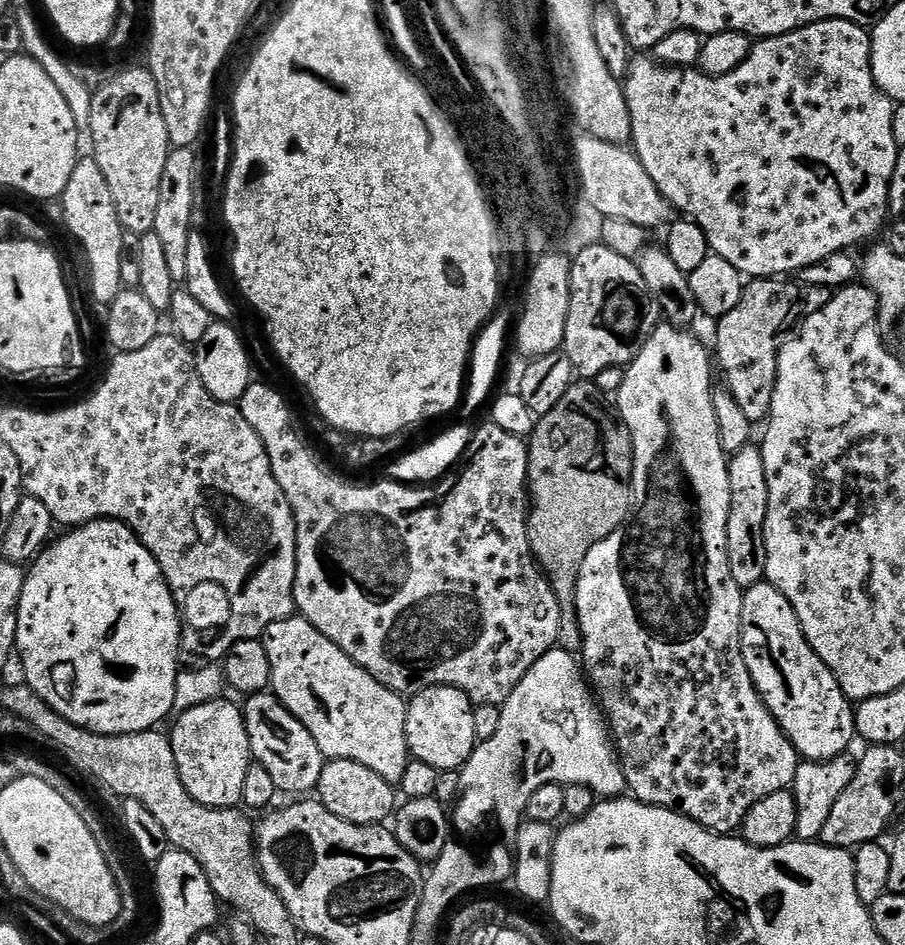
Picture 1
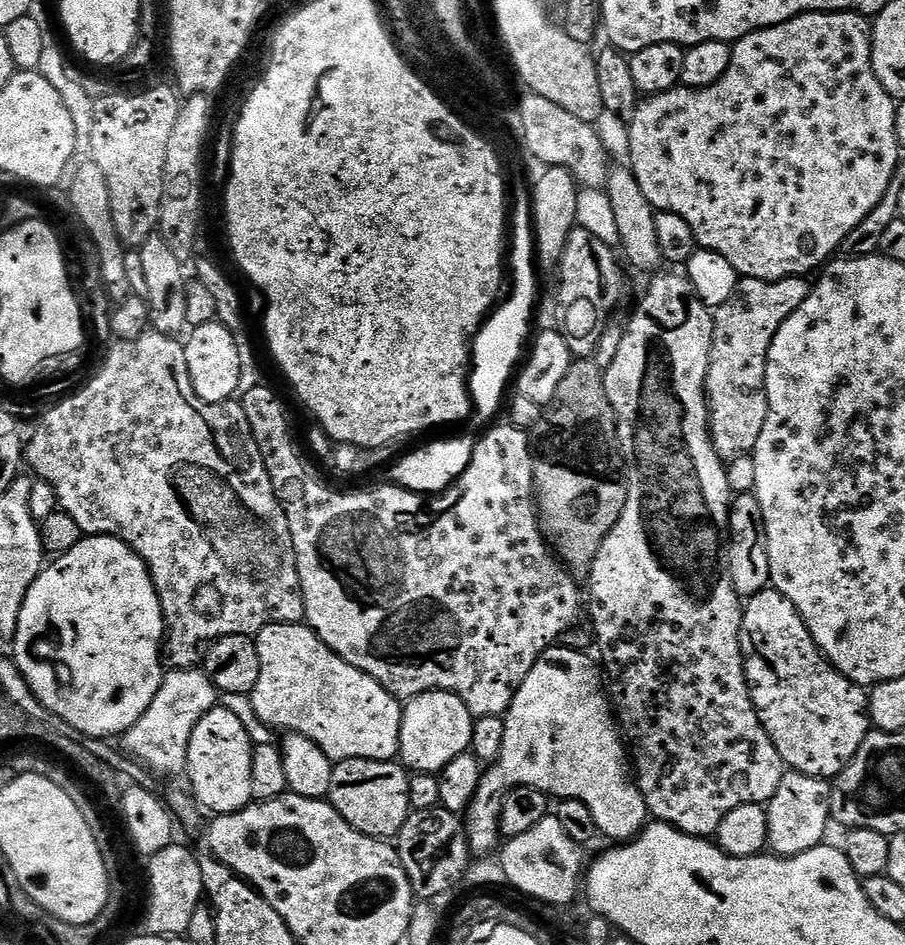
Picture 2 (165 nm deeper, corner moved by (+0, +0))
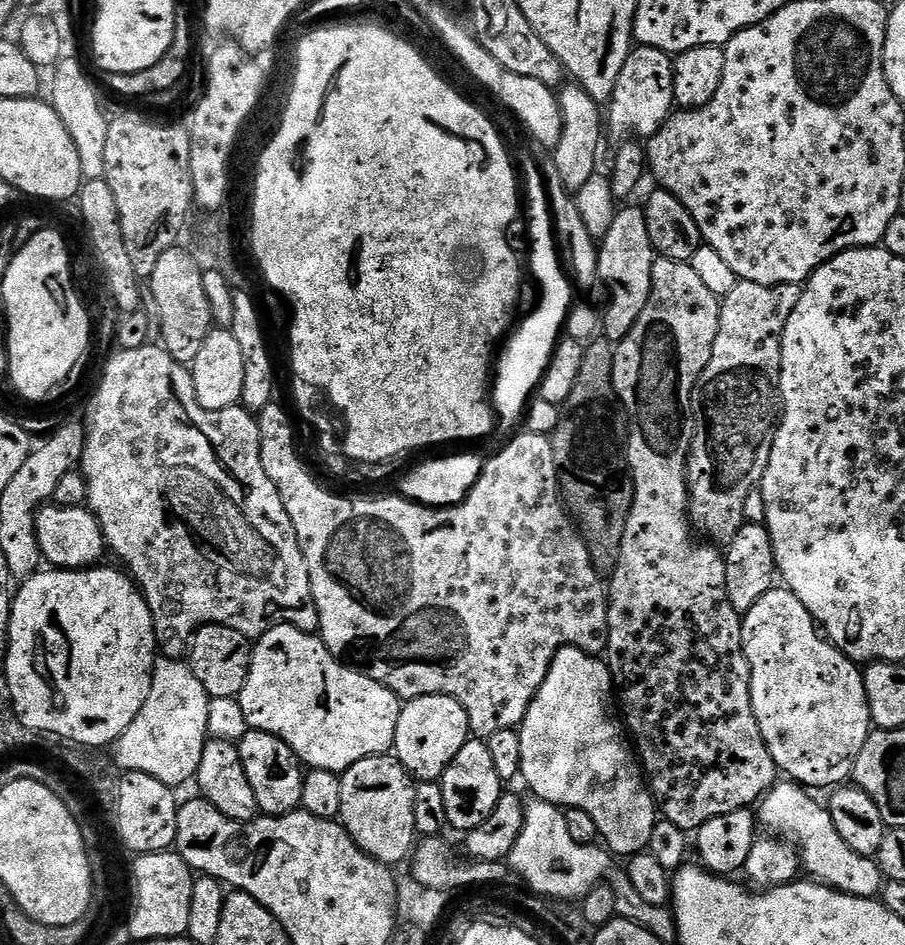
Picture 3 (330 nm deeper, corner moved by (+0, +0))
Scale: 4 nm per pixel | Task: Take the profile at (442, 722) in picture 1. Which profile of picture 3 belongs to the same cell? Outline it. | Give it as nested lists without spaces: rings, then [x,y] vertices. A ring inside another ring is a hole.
[[[423,696],[401,707],[394,755],[409,776],[420,782],[436,782],[468,739],[466,710],[462,710],[459,702],[449,696]]]

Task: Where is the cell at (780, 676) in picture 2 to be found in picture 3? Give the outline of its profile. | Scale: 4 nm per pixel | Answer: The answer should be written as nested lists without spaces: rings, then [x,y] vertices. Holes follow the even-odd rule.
[[[773,586],[754,602],[750,611],[743,613],[740,633],[744,657],[752,675],[750,694],[754,718],[777,769],[783,775],[785,772],[789,781],[809,790],[832,790],[843,785],[851,777],[858,754],[874,728],[863,671],[856,661],[836,649],[831,640],[822,635],[806,606],[802,606],[794,593],[783,586]]]

